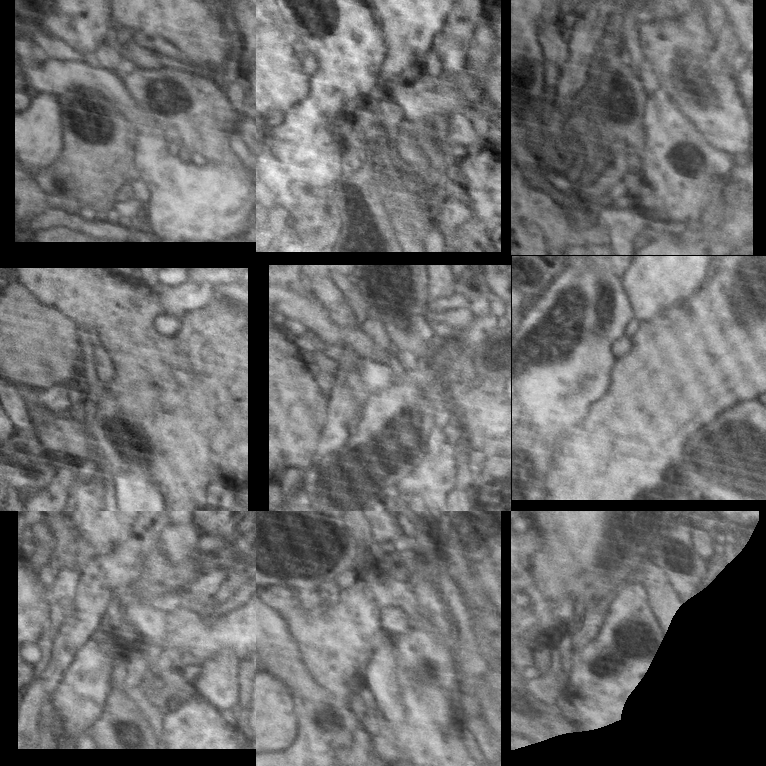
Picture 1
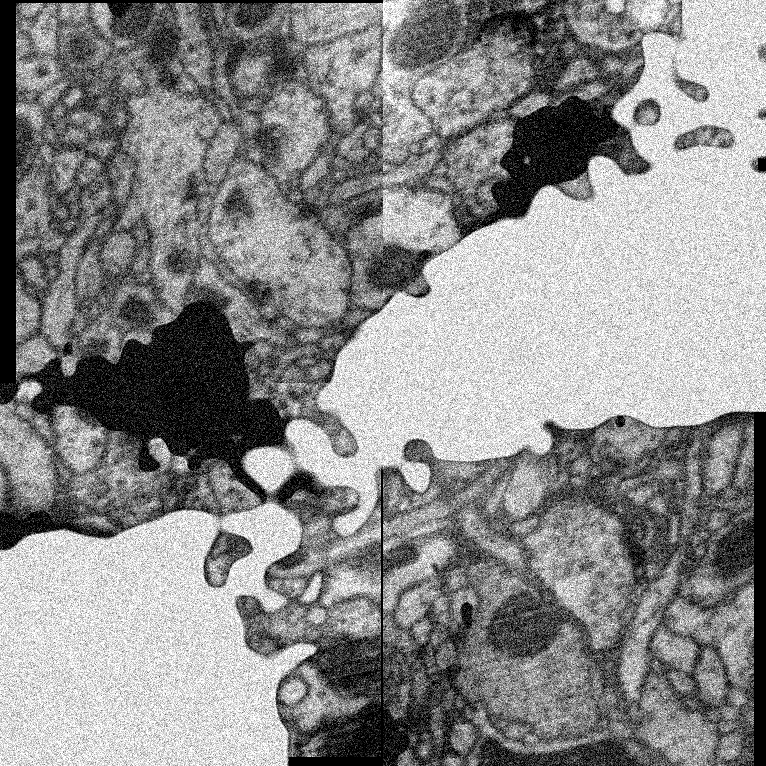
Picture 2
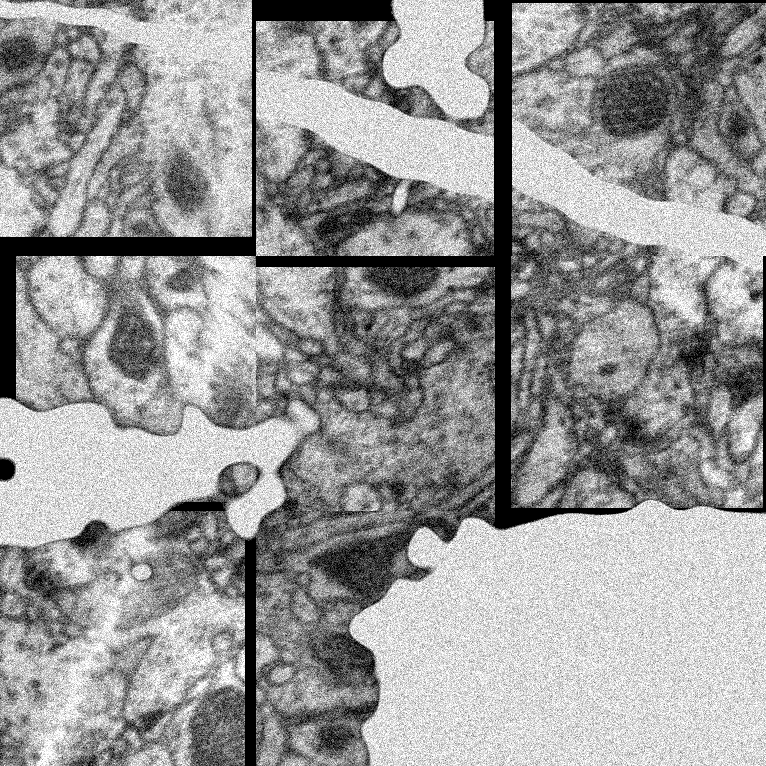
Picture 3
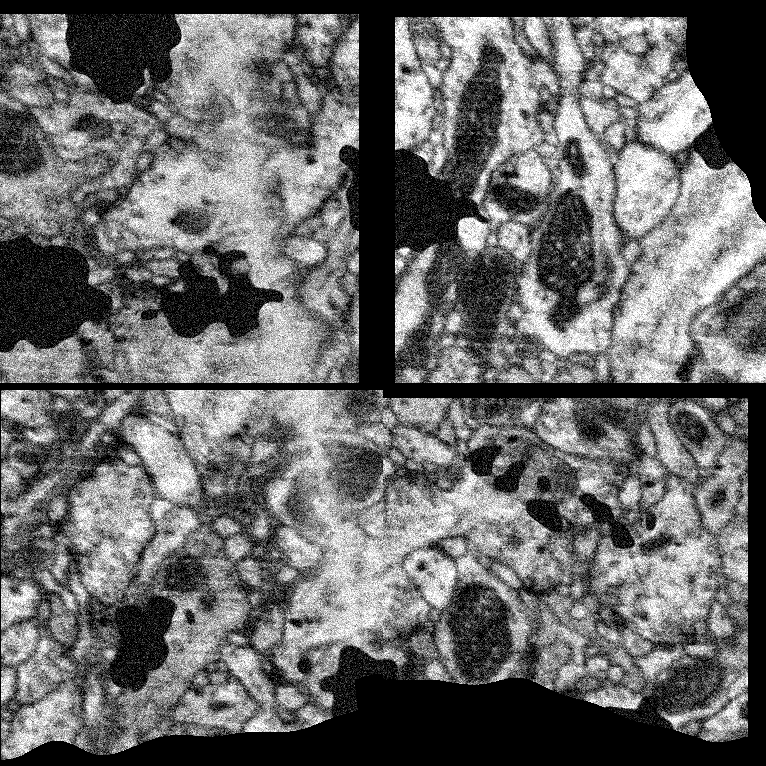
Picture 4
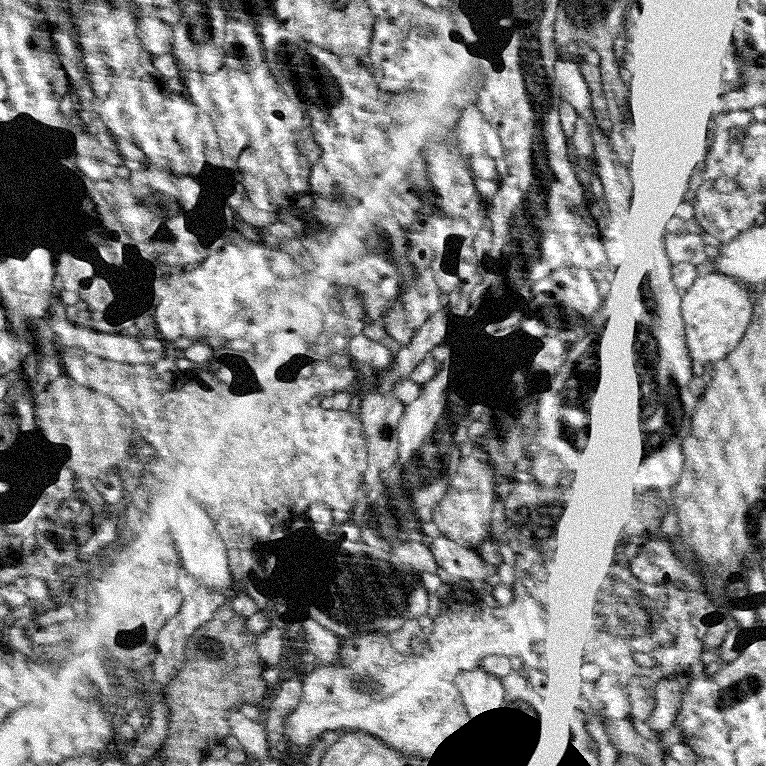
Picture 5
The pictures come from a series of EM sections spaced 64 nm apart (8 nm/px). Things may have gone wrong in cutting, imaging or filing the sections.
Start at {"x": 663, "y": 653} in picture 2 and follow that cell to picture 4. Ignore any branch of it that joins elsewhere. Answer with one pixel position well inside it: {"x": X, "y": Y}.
{"x": 18, "y": 644}

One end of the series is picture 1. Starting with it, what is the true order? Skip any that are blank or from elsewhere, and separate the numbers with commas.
1, 5, 4, 3, 2

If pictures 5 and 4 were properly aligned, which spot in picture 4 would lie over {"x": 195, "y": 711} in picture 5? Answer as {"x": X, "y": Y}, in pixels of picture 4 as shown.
{"x": 176, "y": 640}

